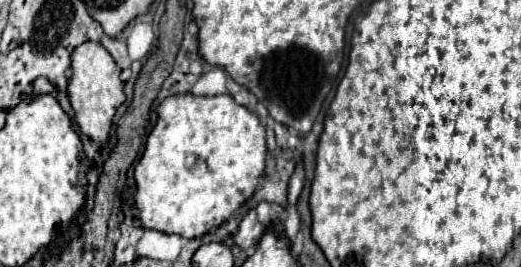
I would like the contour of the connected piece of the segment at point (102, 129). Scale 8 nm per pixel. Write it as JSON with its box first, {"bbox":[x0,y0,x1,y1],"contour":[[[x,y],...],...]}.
{"bbox":[69,41,125,145],"contour":[[[85,41],[71,53],[71,79],[69,79],[69,101],[75,111],[75,121],[83,135],[91,137],[97,145],[109,139],[113,115],[117,107],[125,101],[123,81],[119,79],[121,69],[115,65],[111,53],[95,41]]]}

